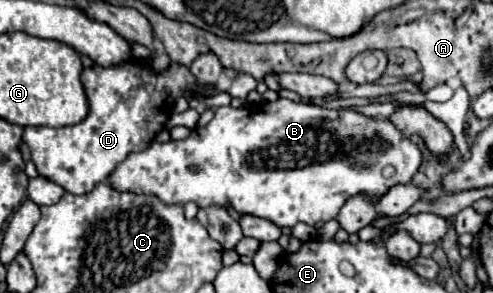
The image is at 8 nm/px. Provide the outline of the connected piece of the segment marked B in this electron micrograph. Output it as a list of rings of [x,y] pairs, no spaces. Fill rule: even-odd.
[[[285,98],[271,102],[271,112],[267,106],[267,102],[261,102],[245,104],[241,108],[217,108],[207,128],[195,128],[185,140],[171,140],[167,144],[153,142],[147,150],[131,154],[115,168],[109,182],[117,190],[155,194],[165,204],[187,204],[193,200],[199,208],[205,208],[213,204],[225,206],[227,200],[231,200],[239,214],[261,216],[279,228],[293,228],[297,222],[315,226],[317,222],[333,220],[339,208],[357,194],[365,194],[369,200],[379,200],[389,188],[409,184],[421,166],[423,158],[419,146],[389,118],[381,120],[347,108],[325,108],[317,104],[307,112],[307,104],[297,104]],[[385,166],[395,168],[391,178],[383,176]]]

